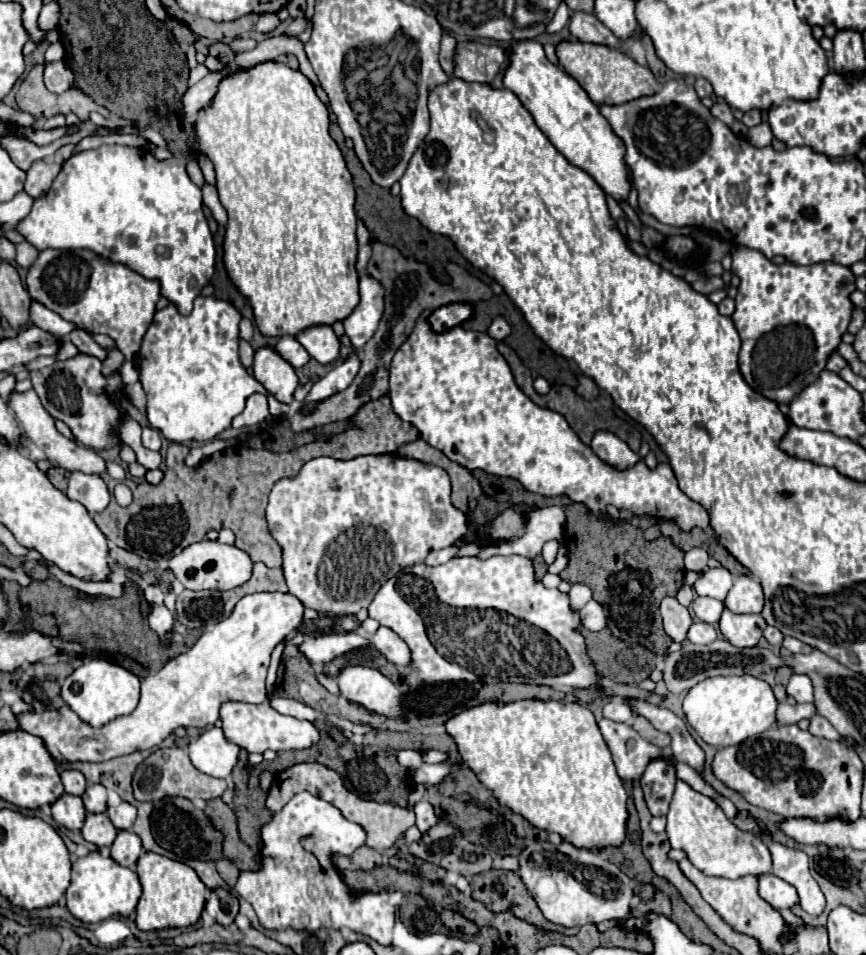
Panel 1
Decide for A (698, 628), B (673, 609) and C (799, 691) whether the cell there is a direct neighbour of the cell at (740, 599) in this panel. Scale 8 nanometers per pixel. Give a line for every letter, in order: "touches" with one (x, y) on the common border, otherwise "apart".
A: apart
B: apart
C: apart

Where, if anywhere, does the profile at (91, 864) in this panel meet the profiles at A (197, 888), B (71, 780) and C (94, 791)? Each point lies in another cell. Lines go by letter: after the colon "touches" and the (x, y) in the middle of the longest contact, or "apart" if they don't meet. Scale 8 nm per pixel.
A: touches (141, 893)
B: apart
C: apart

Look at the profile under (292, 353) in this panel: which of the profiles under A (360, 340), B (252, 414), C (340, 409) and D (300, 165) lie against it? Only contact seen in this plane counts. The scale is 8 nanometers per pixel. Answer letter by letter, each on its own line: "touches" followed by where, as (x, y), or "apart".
A: apart
B: apart
C: apart
D: touches (288, 335)

